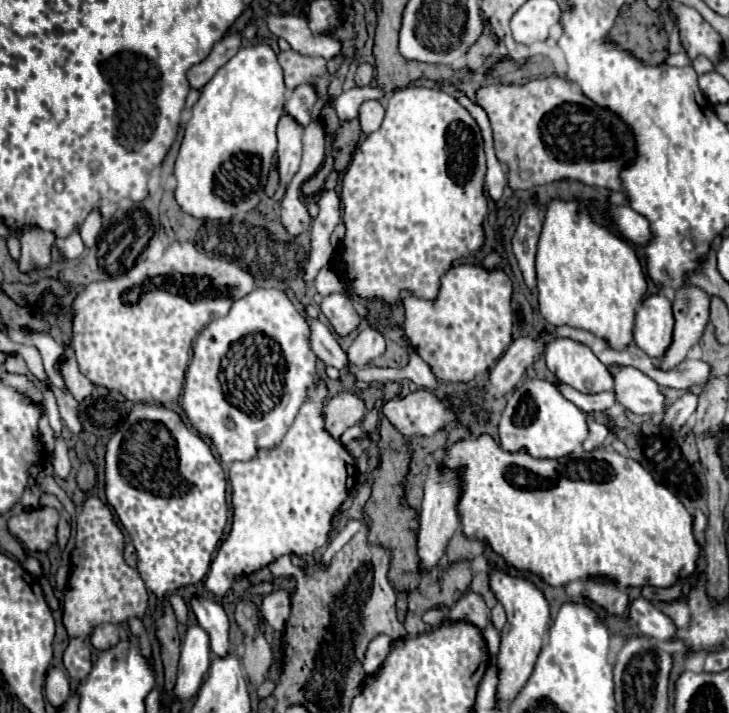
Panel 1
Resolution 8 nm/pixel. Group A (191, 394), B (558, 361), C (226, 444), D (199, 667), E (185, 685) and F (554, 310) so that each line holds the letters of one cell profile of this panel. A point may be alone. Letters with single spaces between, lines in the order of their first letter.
A C
B
D E
F

